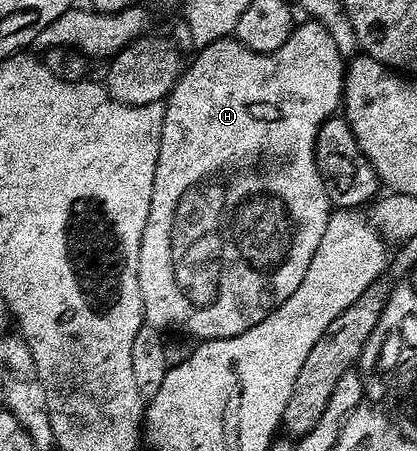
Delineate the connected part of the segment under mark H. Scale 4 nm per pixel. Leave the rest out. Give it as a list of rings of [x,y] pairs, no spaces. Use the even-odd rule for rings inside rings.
[[[308,21],[308,26],[300,25],[295,33],[275,54],[258,54],[244,46],[238,40],[224,40],[215,42],[212,46],[202,47],[198,51],[199,59],[195,63],[186,67],[185,73],[180,77],[178,85],[172,92],[169,101],[166,103],[167,115],[163,125],[163,143],[161,144],[161,156],[159,157],[159,167],[157,168],[157,180],[155,181],[155,191],[153,192],[153,208],[149,216],[149,224],[145,228],[145,240],[141,248],[141,296],[143,297],[143,317],[146,325],[155,326],[162,332],[169,330],[180,330],[183,334],[188,334],[191,338],[199,338],[203,342],[216,342],[226,338],[236,338],[261,324],[274,310],[284,306],[293,296],[292,290],[211,290],[217,282],[227,282],[227,268],[239,266],[239,260],[247,262],[257,256],[259,258],[259,270],[279,266],[287,254],[291,254],[291,248],[299,250],[307,246],[307,262],[313,264],[313,256],[317,256],[317,248],[321,248],[321,240],[325,240],[327,225],[333,213],[331,197],[327,194],[327,185],[323,182],[323,177],[319,171],[319,165],[315,159],[315,149],[319,139],[319,130],[327,121],[336,117],[338,108],[345,98],[345,59],[337,48],[333,36],[329,31],[320,26],[318,22]],[[181,224],[195,224],[193,228],[193,238],[205,238],[205,282],[199,282],[197,286],[189,290],[177,290],[173,282],[161,282],[161,278],[171,278],[163,274],[177,274],[177,272],[165,272],[165,270],[175,270],[175,268],[163,268],[171,266],[175,262],[173,244],[181,238],[181,232],[175,234],[177,226]]]

